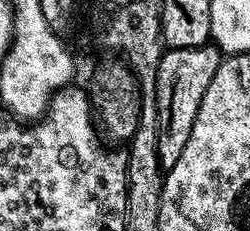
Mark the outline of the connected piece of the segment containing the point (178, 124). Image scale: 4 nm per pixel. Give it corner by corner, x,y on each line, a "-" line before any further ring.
215,44
181,49
165,48
156,68
156,110
158,111
158,159
160,168
167,171
178,163
190,131
194,131
194,119
198,119
198,107
202,107
202,95
210,87
210,79
218,71
222,54

